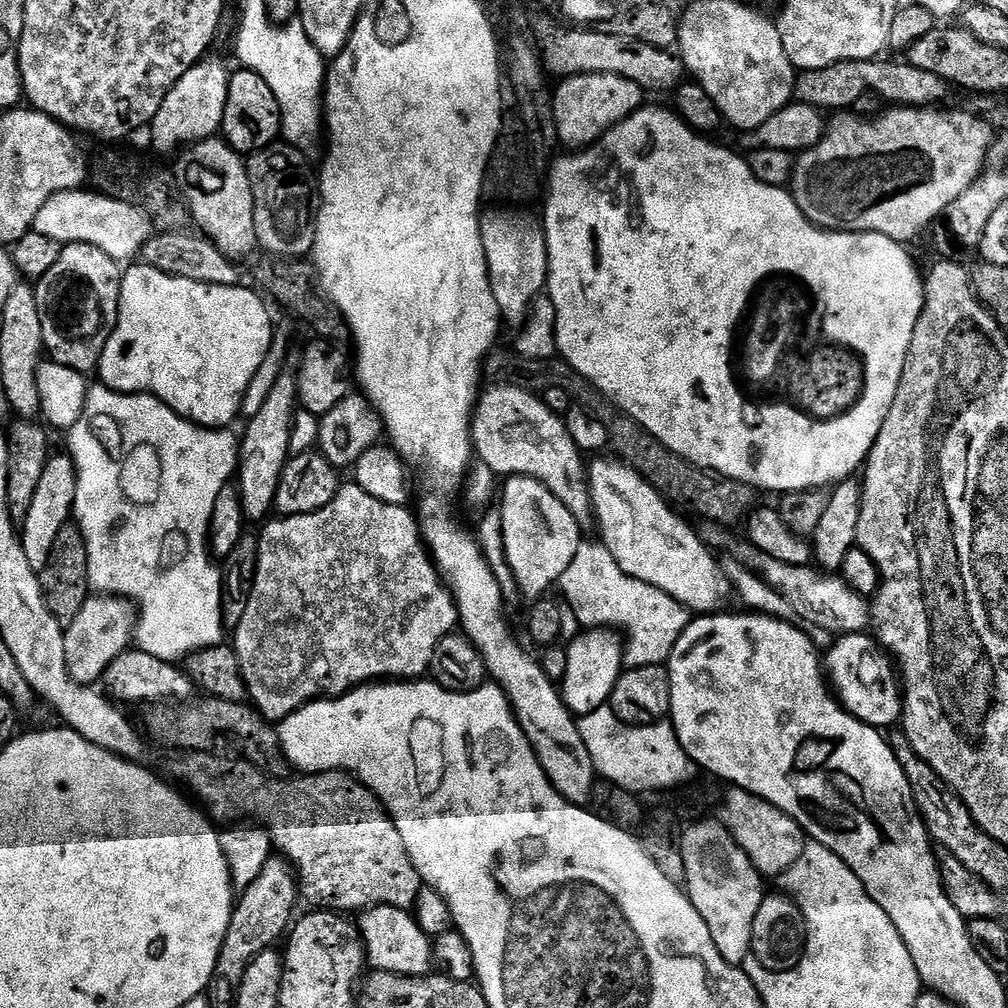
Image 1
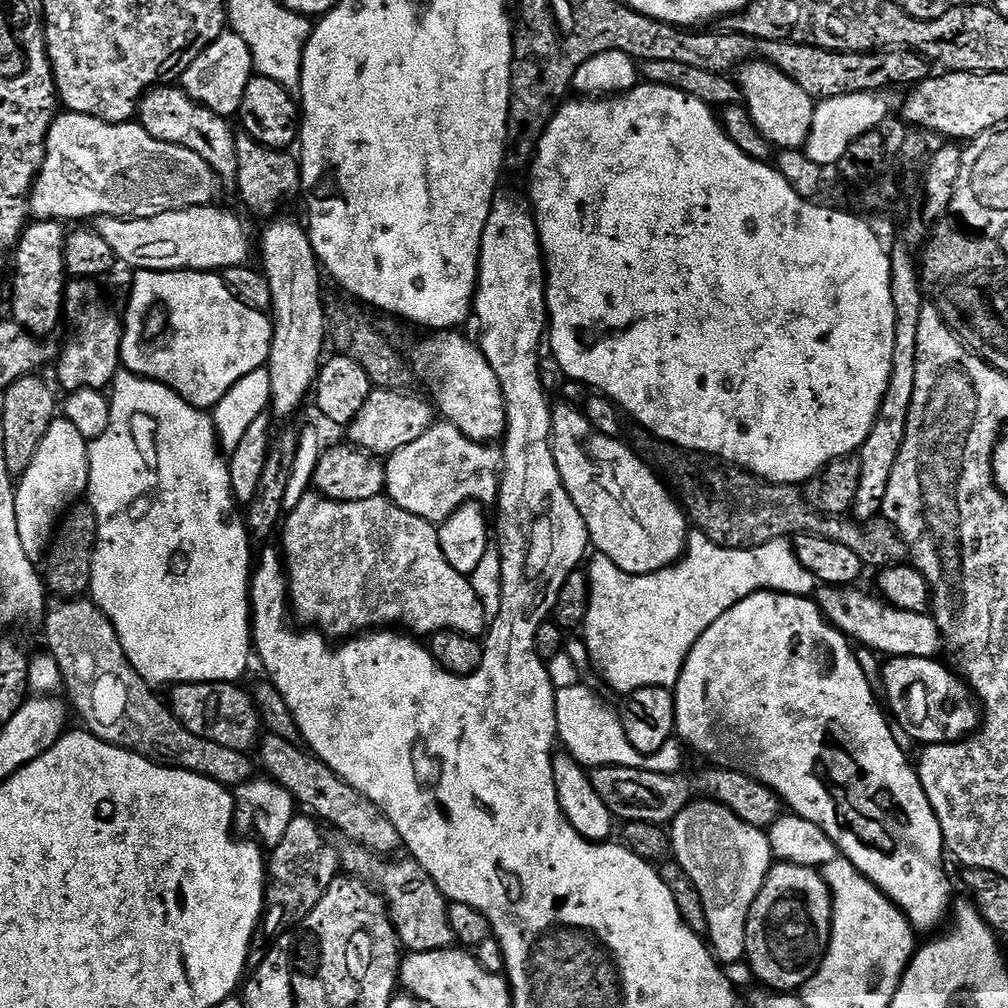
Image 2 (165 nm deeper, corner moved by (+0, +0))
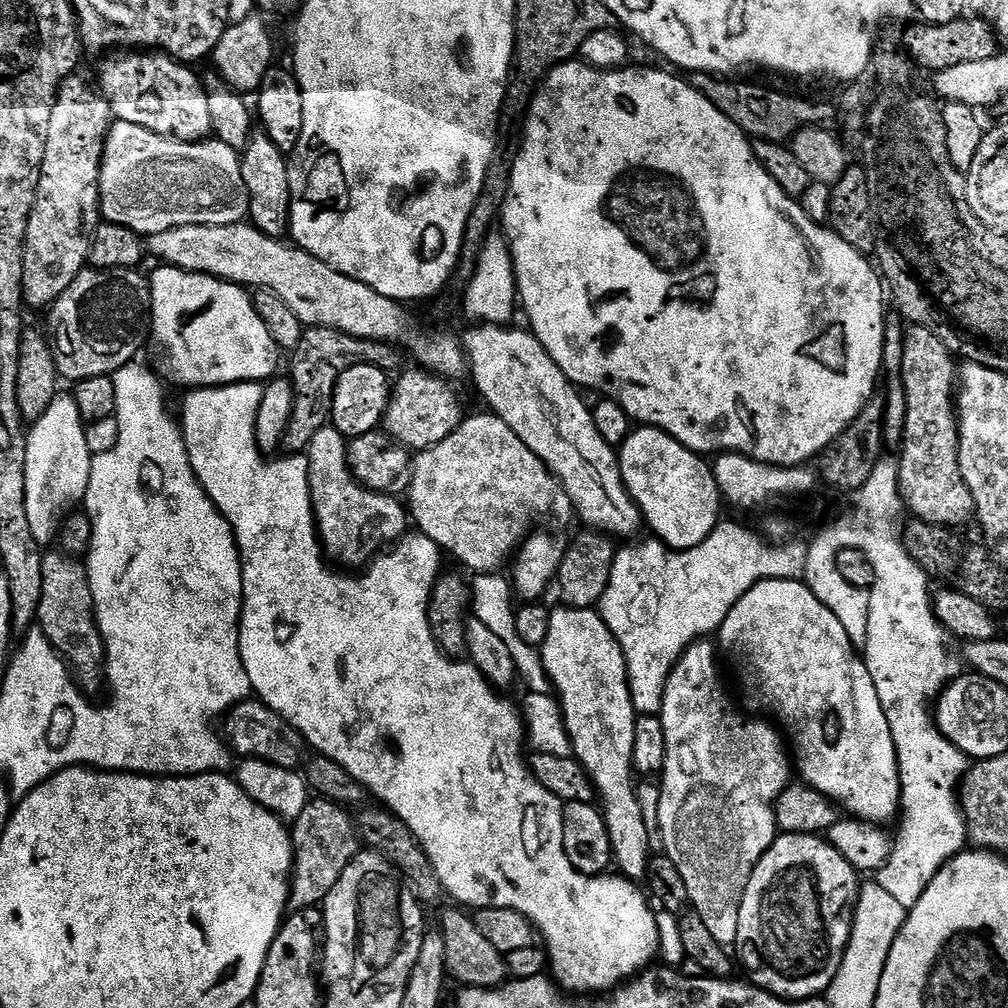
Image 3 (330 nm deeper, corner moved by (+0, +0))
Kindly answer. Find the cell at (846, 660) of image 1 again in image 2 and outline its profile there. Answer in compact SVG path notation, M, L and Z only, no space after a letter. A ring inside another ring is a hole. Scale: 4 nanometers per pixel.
M894 656L884 668L887 711L895 727L901 733L904 731L910 739L917 740L920 746L955 744L957 740L965 739L977 731L982 719L972 689L951 667L948 669L940 662L939 659L927 656Z

